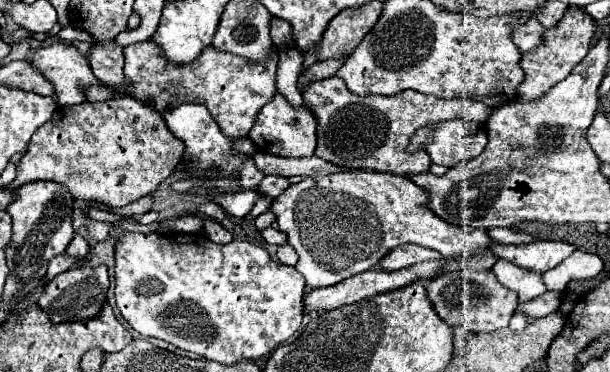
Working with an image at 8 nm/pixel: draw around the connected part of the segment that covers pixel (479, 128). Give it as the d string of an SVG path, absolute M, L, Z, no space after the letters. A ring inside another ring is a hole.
M455 118L455 120L445 120L445 122L437 122L431 128L419 128L409 146L407 152L417 152L417 148L423 148L433 164L443 164L447 168L457 166L461 162L467 162L475 156L479 156L483 152L483 148L487 146L487 128L485 124L479 122L471 122L465 118Z

